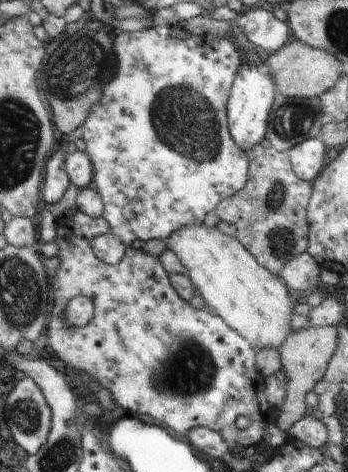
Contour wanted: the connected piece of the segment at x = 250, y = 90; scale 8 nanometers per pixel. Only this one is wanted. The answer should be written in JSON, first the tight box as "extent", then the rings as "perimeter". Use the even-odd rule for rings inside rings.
{"extent":[231,61,275,151],"perimeter":[[[245,61],[239,68],[239,79],[234,79],[235,91],[231,94],[231,131],[235,131],[235,143],[243,151],[259,147],[261,140],[266,138],[270,111],[273,109],[275,99],[275,83],[269,79],[269,74],[261,73]]]}

